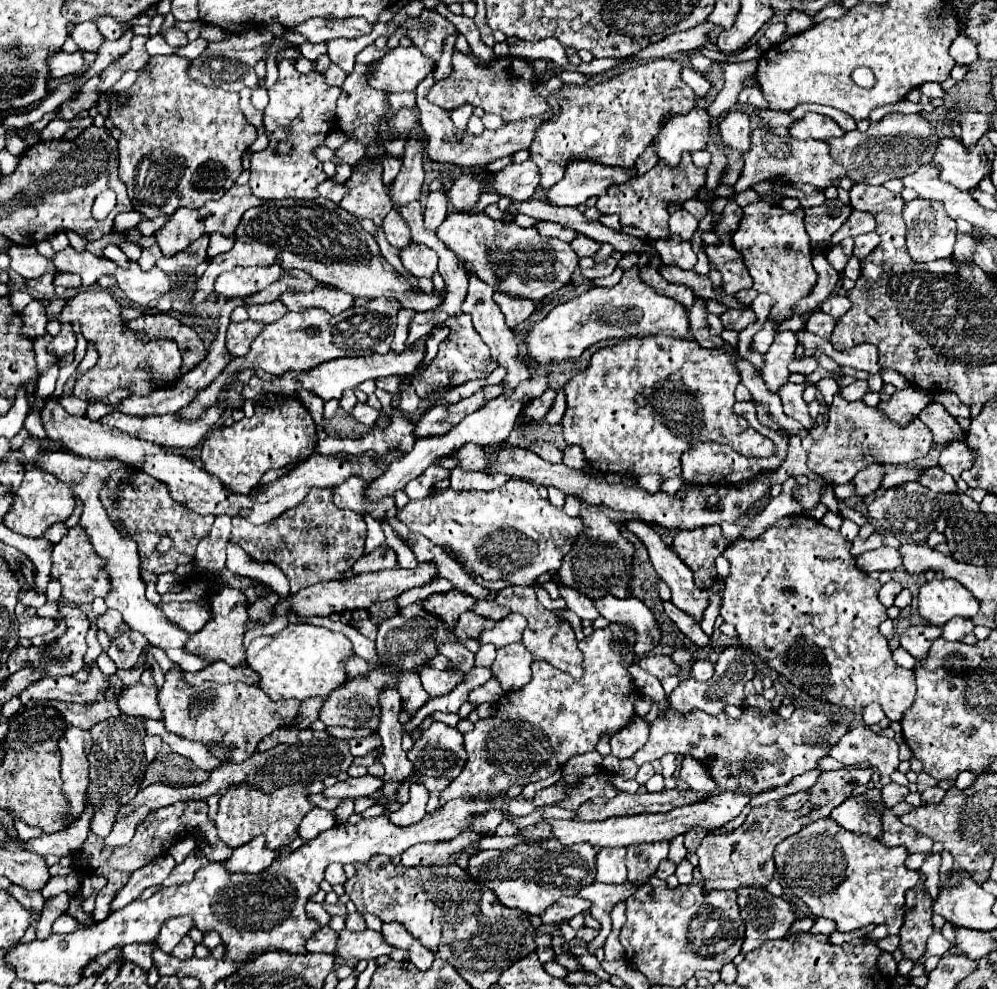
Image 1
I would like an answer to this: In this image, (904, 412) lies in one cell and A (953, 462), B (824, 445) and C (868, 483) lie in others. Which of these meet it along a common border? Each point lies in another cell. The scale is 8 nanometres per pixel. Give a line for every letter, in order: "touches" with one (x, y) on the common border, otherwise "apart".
A: apart
B: touches (891, 420)
C: apart

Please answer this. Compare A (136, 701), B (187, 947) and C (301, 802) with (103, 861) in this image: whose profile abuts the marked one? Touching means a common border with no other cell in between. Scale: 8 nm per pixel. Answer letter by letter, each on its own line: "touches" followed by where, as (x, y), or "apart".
A: apart
B: apart
C: touches (220, 837)

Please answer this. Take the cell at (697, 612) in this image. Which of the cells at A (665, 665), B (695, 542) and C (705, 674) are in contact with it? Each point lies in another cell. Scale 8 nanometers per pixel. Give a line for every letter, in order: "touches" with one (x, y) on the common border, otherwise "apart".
A: apart
B: touches (688, 568)
C: apart

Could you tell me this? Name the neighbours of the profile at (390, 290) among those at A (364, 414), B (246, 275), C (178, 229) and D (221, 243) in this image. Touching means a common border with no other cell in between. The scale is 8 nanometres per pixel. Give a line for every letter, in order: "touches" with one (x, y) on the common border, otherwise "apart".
A: apart
B: touches (243, 266)
C: touches (244, 212)
D: touches (225, 251)

